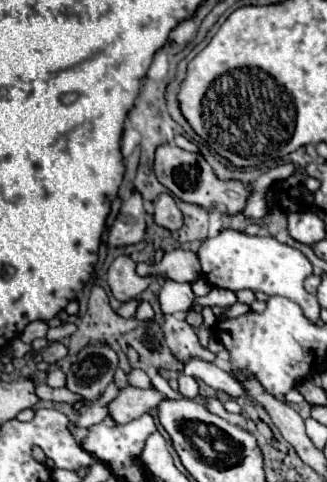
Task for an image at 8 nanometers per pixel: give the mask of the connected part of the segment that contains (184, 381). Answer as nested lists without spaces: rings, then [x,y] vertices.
[[[180,373],[178,385],[180,385],[178,391],[180,391],[182,397],[186,397],[186,399],[196,399],[196,395],[198,395],[198,383],[196,383],[194,377],[188,377],[188,375]]]

